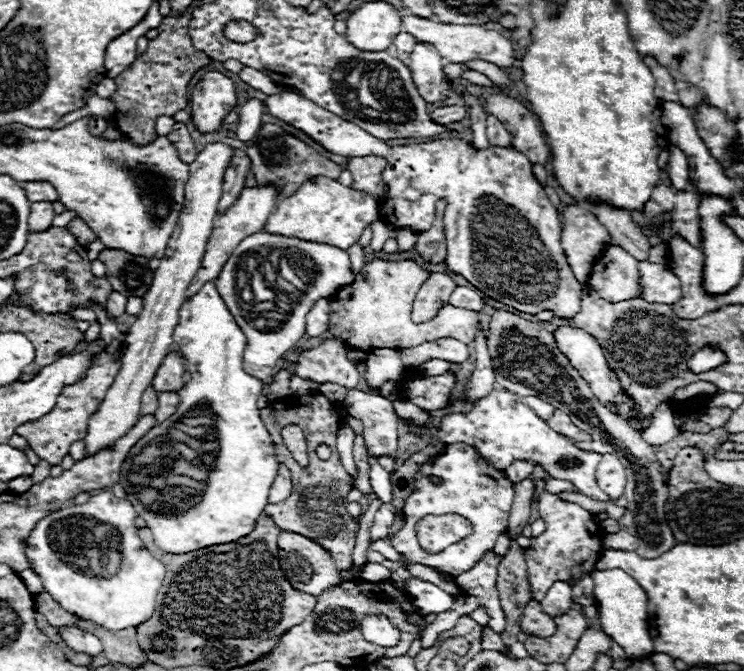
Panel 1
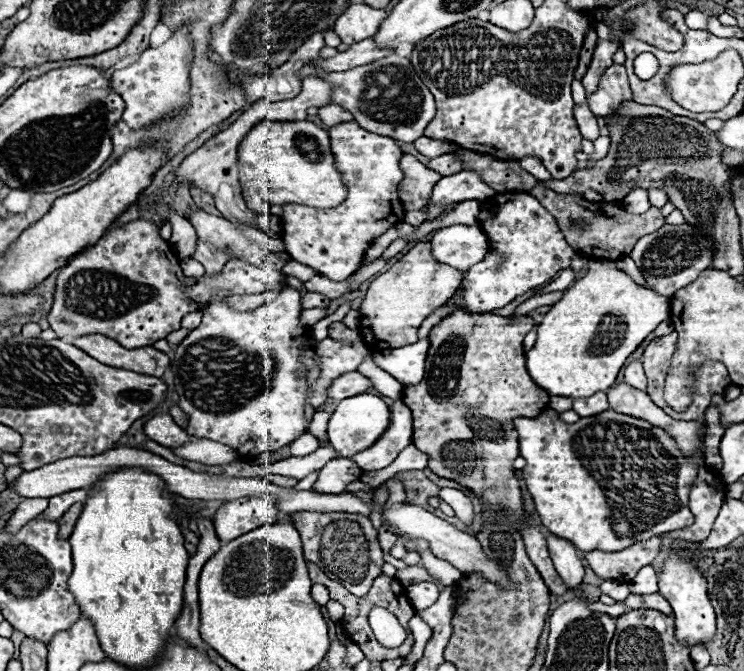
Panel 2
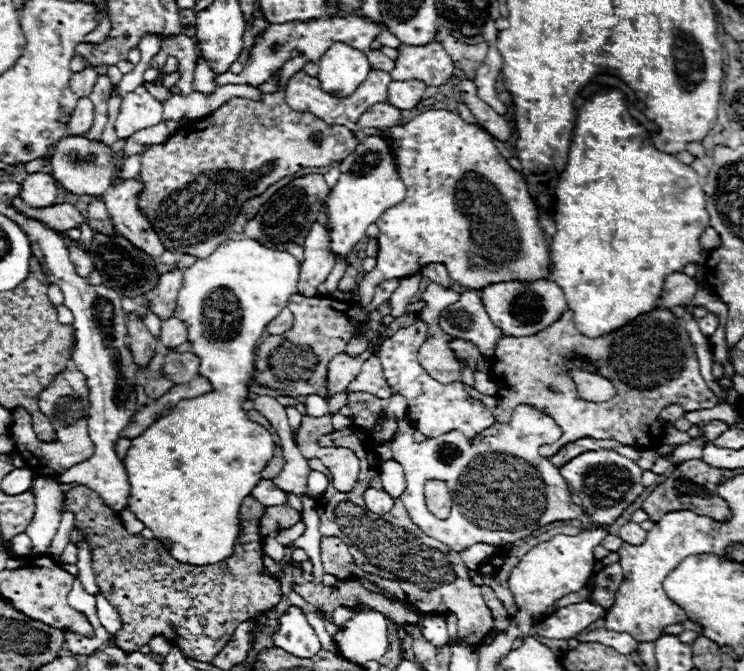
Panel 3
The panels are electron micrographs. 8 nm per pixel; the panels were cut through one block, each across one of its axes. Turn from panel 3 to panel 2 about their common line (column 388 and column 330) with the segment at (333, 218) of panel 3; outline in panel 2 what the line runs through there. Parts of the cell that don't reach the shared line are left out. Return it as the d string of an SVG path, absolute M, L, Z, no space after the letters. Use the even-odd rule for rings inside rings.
M262 120L244 136L238 152L242 184L256 190L268 204L298 202L314 208L334 208L348 194L334 164L328 132L310 120Z

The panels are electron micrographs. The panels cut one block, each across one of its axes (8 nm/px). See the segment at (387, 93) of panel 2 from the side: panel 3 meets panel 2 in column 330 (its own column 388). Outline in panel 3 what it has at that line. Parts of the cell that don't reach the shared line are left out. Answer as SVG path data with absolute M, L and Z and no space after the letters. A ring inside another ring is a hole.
M298 70L286 84L286 104L290 108L294 108L296 112L312 112L316 118L324 120L326 124L340 124L340 126L346 126L350 128L352 124L358 122L358 118L368 112L370 106L374 104L382 104L382 102L388 102L388 84L390 84L392 76L390 72L382 72L382 70L372 70L368 74L368 78L350 94L350 96L344 96L344 98L336 98L336 96L328 96L324 90L320 90L320 80L318 78L312 78L308 76L304 70Z

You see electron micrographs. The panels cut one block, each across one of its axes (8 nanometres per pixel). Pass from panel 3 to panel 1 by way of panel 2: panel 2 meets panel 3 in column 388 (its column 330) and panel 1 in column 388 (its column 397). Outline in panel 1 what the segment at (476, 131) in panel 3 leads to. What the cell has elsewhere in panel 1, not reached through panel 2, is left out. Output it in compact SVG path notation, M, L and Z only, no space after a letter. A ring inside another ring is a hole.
M288 90L278 92L278 94L272 94L272 96L266 100L266 106L268 106L268 110L270 110L270 114L272 114L274 118L280 118L280 120L284 120L286 124L290 124L290 126L302 130L302 132L308 134L314 142L318 142L324 150L328 150L328 152L332 152L332 154L340 154L340 156L376 154L376 156L382 156L382 158L386 160L386 168L382 170L382 180L384 180L384 184L386 184L388 188L386 188L386 196L382 198L382 204L378 204L379 219L386 222L386 224L390 224L392 228L410 228L410 230L412 230L412 226L422 226L422 224L424 224L424 210L426 210L426 206L434 206L438 200L446 200L446 202L448 202L446 212L444 212L444 232L446 232L446 250L448 250L448 252L446 252L446 264L448 264L448 268L450 268L454 274L464 276L472 286L476 286L476 288L478 288L482 294L486 294L488 298L494 298L494 300L498 300L498 302L502 302L502 304L508 304L508 306L512 306L512 308L516 308L516 310L520 310L520 312L526 312L526 314L538 314L538 312L542 312L542 310L552 310L558 318L568 318L568 316L574 316L574 312L578 312L578 308L580 308L580 290L582 290L584 286L578 284L578 280L574 278L574 274L572 274L572 270L570 270L570 266L568 266L568 262L566 262L566 254L564 254L564 250L562 250L562 246L560 246L560 232L562 232L562 228L560 228L558 210L550 204L550 200L548 200L546 194L544 194L544 188L542 188L542 186L538 184L538 180L534 178L530 160L528 160L522 152L518 152L516 148L512 148L512 146L508 146L508 148L502 148L502 146L488 146L488 148L484 148L484 150L474 150L472 144L470 144L468 140L464 140L464 138L444 138L444 140L434 140L434 142L424 142L424 144L388 146L386 140L378 140L378 138L370 136L368 132L364 132L364 130L358 128L356 124L350 124L350 122L346 122L346 120L334 116L332 112L320 108L320 106L314 104L312 100L308 100L308 98L304 98L304 96L296 94L296 92L288 92Z

